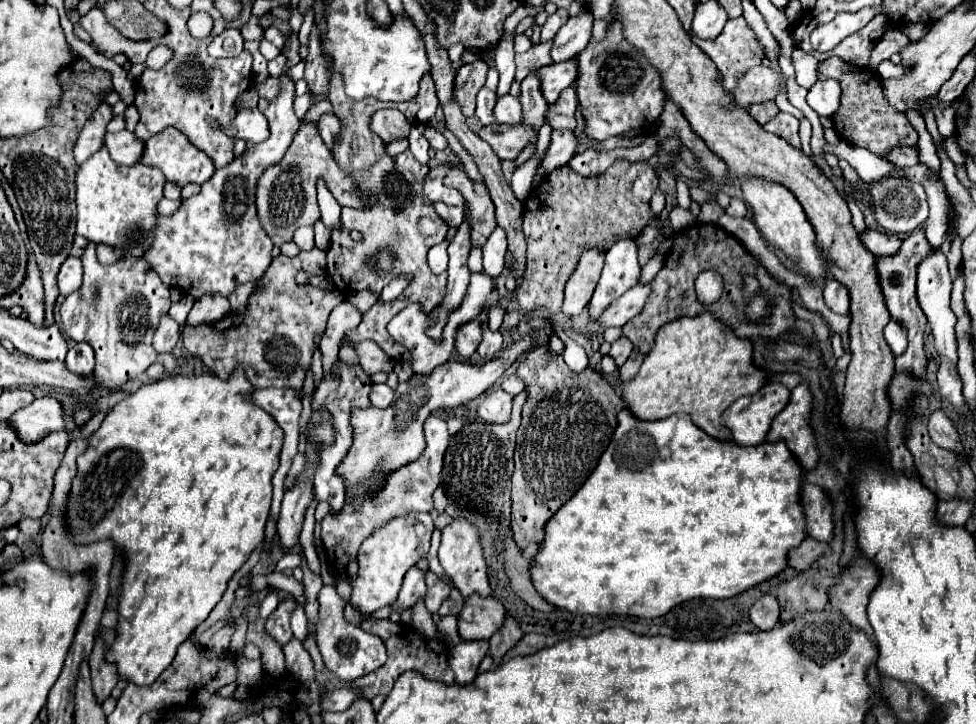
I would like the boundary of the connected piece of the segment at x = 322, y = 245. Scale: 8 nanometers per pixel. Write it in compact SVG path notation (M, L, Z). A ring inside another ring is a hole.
M321 219L313 225L313 229L315 229L315 245L319 249L327 249L329 247L329 229L323 225Z

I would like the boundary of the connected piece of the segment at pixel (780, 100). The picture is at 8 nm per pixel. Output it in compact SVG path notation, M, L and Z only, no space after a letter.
M784 87L779 90L775 103L781 112L789 113L798 119L802 117L802 112L789 103Z

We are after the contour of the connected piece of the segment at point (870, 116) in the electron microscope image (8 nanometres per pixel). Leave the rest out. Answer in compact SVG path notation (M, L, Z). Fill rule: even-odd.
M829 57L819 63L817 67L817 77L819 79L837 79L841 83L843 95L841 95L841 105L837 113L833 115L833 129L839 133L839 139L855 143L859 147L869 149L877 157L889 155L893 147L901 145L917 145L917 131L911 127L907 117L893 109L883 95L883 83L877 71L871 69L851 69L851 63L843 61L841 57Z

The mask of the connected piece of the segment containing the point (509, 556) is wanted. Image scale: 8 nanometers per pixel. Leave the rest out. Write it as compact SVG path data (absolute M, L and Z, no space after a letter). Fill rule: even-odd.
M507 535L507 543L505 543L505 571L509 575L511 587L513 591L533 609L537 611L555 611L557 607L553 607L551 603L547 603L533 587L531 581L531 559L537 553L537 545L529 545L523 551L515 545L515 541L511 539L511 535Z

